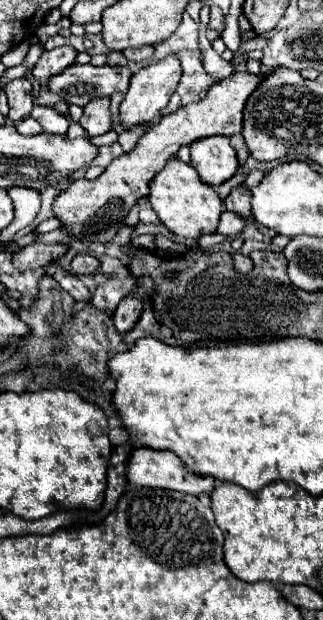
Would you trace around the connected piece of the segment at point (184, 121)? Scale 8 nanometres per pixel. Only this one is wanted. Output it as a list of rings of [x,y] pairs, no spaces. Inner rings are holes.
[[[240,72],[224,78],[208,90],[208,96],[204,100],[182,106],[170,116],[162,116],[156,124],[152,124],[152,128],[144,132],[132,152],[112,160],[112,164],[96,180],[80,178],[70,182],[70,186],[62,190],[52,204],[54,216],[62,222],[62,228],[70,232],[70,238],[74,240],[74,234],[78,234],[78,240],[112,242],[118,230],[124,226],[124,218],[128,216],[132,204],[148,194],[148,182],[154,178],[156,172],[160,172],[160,168],[164,168],[170,156],[176,156],[180,146],[206,136],[240,134],[242,108],[262,76],[264,74],[252,76]],[[94,192],[98,192],[98,198],[94,196]]]

